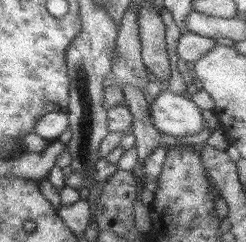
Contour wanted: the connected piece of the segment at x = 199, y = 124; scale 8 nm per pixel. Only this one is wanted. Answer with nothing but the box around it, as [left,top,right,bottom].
[149,88,205,137]

